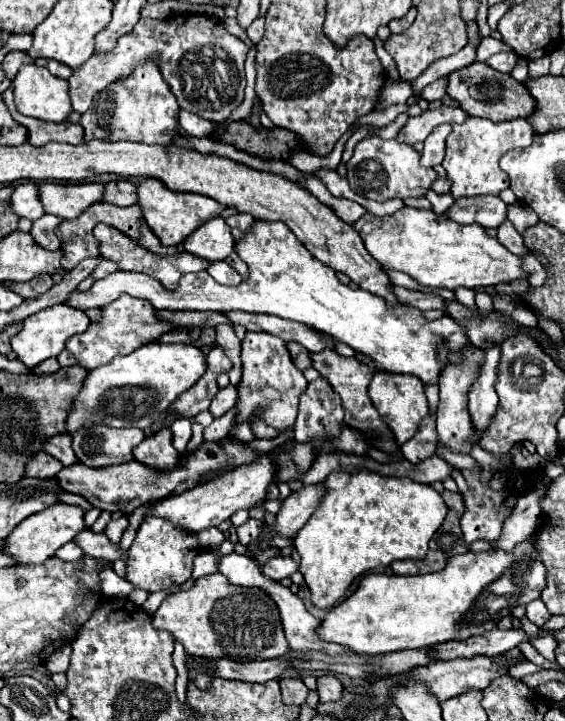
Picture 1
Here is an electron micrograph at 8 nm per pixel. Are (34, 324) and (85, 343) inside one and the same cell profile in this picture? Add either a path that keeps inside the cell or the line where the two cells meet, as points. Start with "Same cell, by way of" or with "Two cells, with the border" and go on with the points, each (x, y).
Two cells, with the border (65, 350), (66, 342), (71, 337), (84, 333), (87, 330), (87, 327), (89, 327), (90, 321)

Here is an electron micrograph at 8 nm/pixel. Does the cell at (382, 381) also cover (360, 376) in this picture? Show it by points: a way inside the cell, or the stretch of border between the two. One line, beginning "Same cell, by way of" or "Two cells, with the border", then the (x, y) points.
Two cells, with the border (374, 370), (373, 378), (368, 386), (368, 394), (381, 419), (392, 431), (394, 440), (399, 447)

